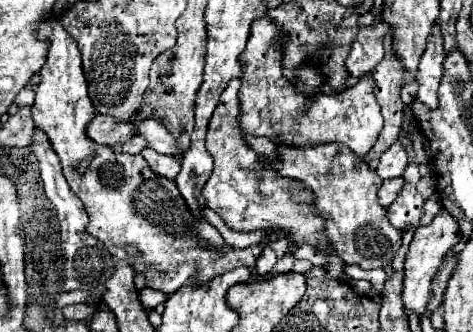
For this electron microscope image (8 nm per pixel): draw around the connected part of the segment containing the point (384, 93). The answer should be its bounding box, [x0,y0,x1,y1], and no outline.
[362,34,404,162]

